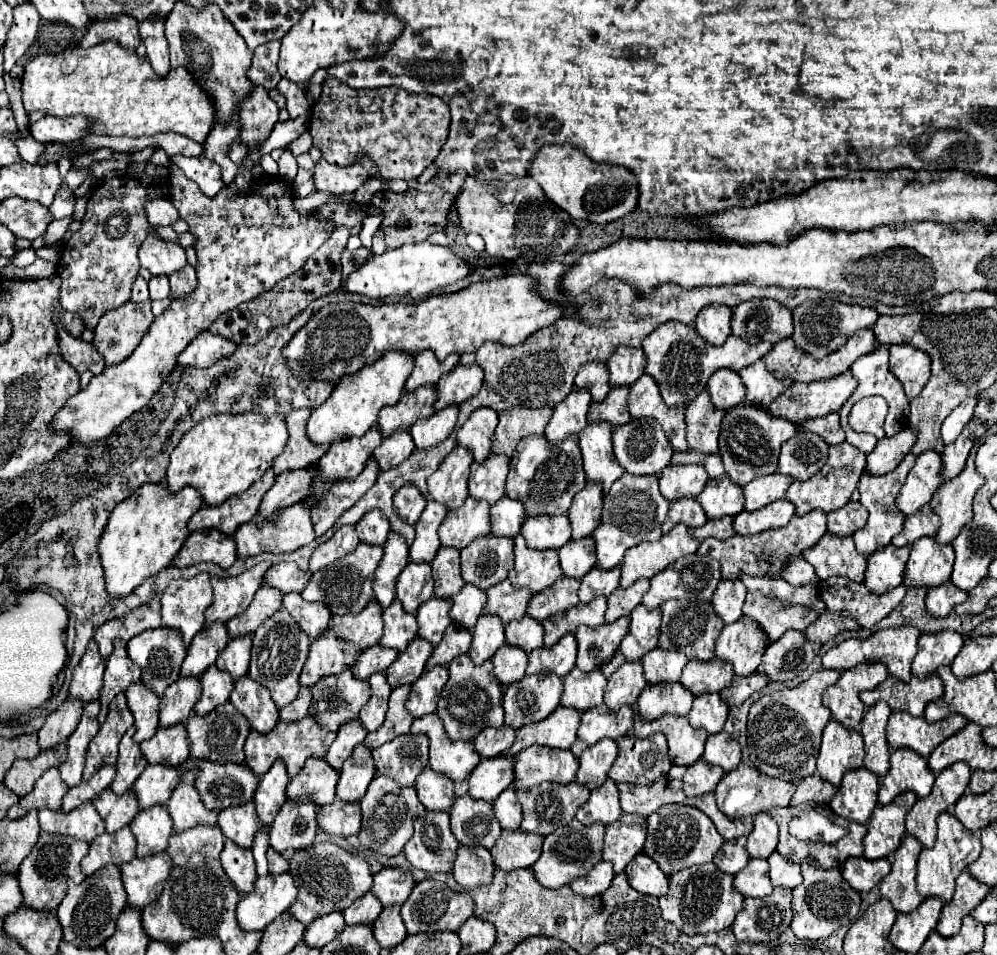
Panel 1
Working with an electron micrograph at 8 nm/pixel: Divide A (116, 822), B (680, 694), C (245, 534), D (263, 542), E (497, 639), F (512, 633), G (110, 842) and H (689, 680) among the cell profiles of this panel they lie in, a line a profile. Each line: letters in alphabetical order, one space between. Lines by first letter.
A
B
C D
E
F
G
H

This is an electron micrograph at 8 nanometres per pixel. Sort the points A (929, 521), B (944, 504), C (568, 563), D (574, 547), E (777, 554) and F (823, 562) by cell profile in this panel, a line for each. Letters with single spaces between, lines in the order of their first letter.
A
B
C D
E
F

